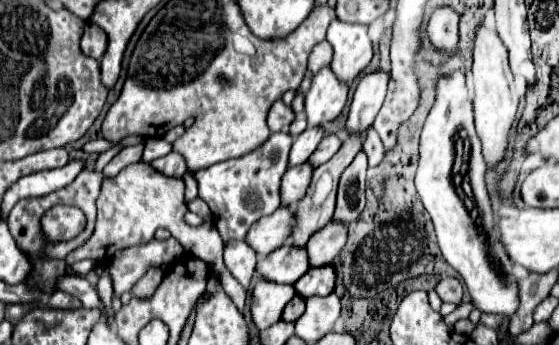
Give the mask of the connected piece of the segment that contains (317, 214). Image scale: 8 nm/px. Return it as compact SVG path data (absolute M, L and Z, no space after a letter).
M350 136L348 140L342 142L342 148L330 158L330 162L318 166L314 172L312 172L312 180L310 180L310 186L308 186L308 192L306 196L298 202L296 210L294 210L294 228L292 228L292 242L286 242L290 246L296 246L296 248L304 248L308 238L318 232L320 228L324 228L330 220L332 220L332 214L334 214L334 204L336 204L336 188L338 188L338 178L340 174L346 170L346 166L354 160L354 156L362 150L362 140L364 136Z

